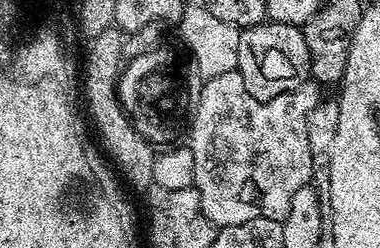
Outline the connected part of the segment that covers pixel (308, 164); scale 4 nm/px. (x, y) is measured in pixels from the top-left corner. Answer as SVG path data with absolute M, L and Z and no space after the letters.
M238 71L219 73L219 77L211 77L200 84L191 111L187 146L195 157L193 186L199 193L203 213L214 227L243 225L243 221L256 219L282 220L287 209L291 209L291 197L295 197L297 190L310 186L313 173L308 119L323 99L320 90L322 88L316 82L307 81L279 97L256 99L247 93L247 85L243 85L243 77Z

